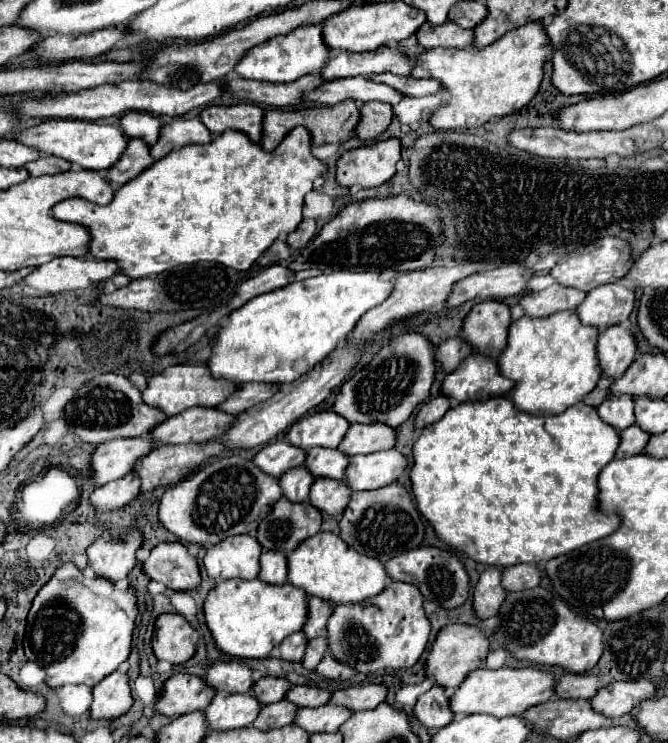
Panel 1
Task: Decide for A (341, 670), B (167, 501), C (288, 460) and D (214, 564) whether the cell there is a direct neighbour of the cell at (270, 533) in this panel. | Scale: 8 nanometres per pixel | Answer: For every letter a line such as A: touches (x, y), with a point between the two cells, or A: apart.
A: apart
B: touches (268, 512)
C: apart
D: touches (257, 541)

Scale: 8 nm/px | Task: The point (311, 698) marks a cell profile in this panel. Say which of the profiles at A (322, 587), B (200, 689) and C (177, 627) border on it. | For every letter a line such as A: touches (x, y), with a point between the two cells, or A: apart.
A: apart
B: apart
C: apart

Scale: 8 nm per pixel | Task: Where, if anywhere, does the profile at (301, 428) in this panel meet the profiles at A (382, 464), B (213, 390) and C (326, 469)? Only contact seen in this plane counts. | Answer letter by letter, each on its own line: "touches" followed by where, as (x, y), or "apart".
A: apart
B: apart
C: touches (322, 447)

